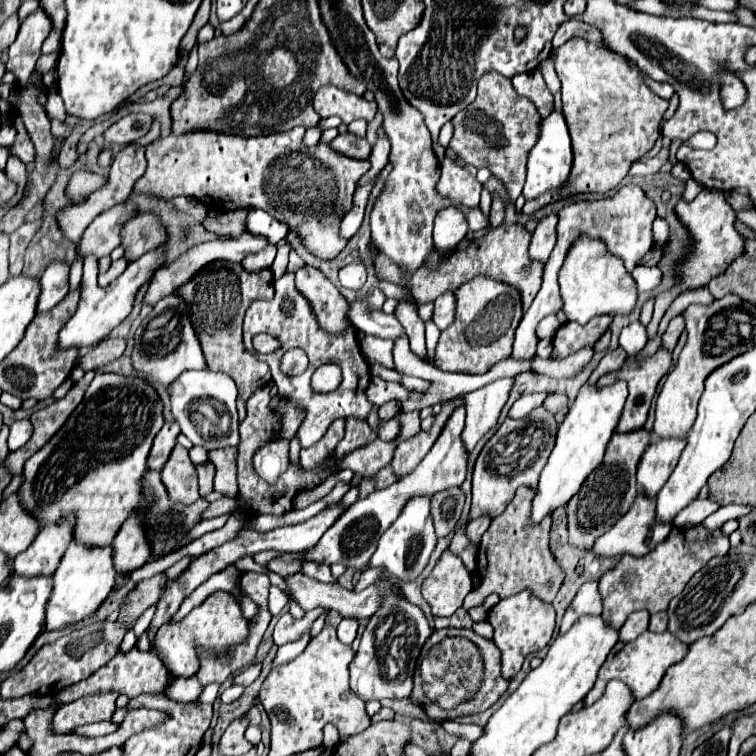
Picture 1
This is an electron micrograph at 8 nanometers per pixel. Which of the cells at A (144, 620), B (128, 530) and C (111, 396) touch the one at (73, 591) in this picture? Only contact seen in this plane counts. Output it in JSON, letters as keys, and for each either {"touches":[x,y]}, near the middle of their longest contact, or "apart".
{"A":"apart","B":{"touches":[112,562]},"C":{"touches":[89,547]}}

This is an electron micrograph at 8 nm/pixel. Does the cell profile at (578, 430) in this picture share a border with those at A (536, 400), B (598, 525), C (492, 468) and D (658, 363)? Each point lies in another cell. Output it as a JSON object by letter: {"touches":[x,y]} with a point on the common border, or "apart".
{"A":"apart","B":{"touches":[593,471]},"C":{"touches":[548,456]},"D":{"touches":[624,402]}}

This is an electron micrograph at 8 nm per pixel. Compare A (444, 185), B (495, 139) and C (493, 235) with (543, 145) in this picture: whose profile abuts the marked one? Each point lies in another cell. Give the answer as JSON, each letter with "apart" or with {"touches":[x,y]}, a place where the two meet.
{"A":"apart","B":{"touches":[528,154]},"C":"apart"}

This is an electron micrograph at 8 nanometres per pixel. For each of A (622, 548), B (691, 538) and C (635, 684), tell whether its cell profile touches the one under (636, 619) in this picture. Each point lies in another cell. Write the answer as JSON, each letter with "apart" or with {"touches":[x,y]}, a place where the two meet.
{"A":"apart","B":{"touches":[632,613]},"C":{"touches":[633,639]}}

